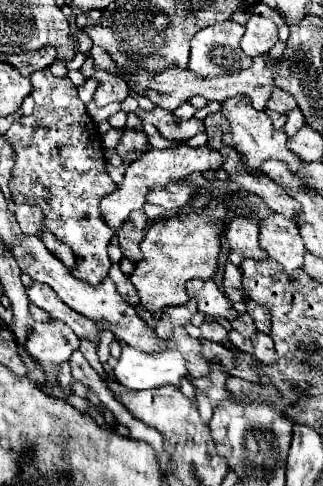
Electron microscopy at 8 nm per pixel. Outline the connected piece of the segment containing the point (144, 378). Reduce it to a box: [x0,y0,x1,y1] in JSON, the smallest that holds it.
[114,345,186,389]

